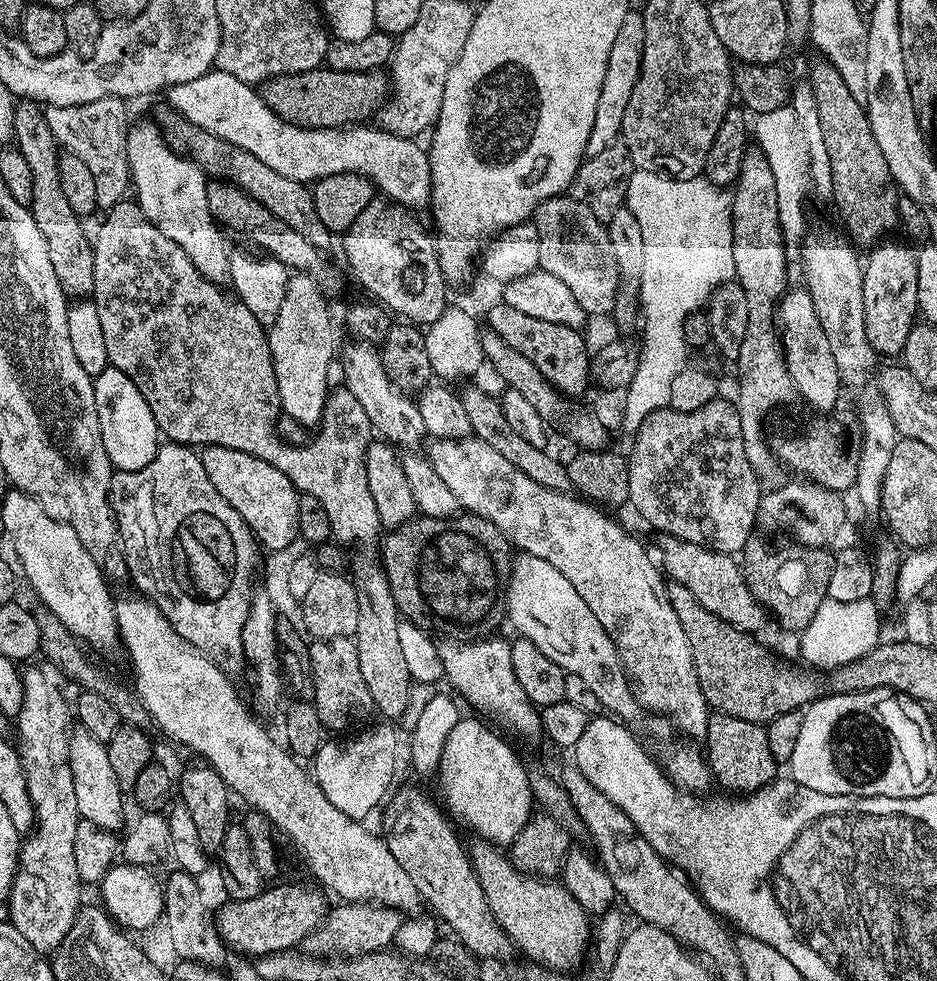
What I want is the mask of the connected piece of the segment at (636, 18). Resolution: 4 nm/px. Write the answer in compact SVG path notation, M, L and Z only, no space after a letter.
M630 10L618 30L618 38L614 38L614 46L610 46L610 62L606 62L606 78L602 78L602 94L598 94L598 110L594 110L594 126L586 142L585 157L600 154L602 150L620 140L622 118L626 114L626 106L630 103L630 94L634 94L634 86L638 82L642 66L643 45L643 15L639 11Z

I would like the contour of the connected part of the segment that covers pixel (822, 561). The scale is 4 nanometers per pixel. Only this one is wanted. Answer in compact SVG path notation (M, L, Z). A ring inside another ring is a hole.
M753 538L746 542L743 552L739 553L739 565L743 568L744 581L749 587L750 594L767 609L767 615L777 620L788 632L799 634L810 626L810 618L818 611L818 606L827 597L827 582L834 570L833 553L828 548L806 548L803 546L791 546L792 548L771 548L764 540ZM784 580L800 580L800 584L792 584L787 588Z

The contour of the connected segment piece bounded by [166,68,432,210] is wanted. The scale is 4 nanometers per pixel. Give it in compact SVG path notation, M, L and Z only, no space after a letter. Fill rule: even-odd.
M213 69L199 80L184 82L167 89L167 105L176 112L182 114L188 121L193 122L200 129L235 148L246 150L253 154L254 158L261 159L266 166L272 167L277 174L283 174L286 178L294 178L300 184L311 185L317 180L353 172L359 176L365 176L372 181L377 189L380 188L385 197L393 204L401 204L409 210L416 208L427 209L432 199L432 178L430 176L430 162L427 151L416 145L415 139L406 136L395 136L384 131L379 126L345 126L343 128L303 128L297 124L286 122L274 114L260 96L259 91L250 84L242 82L232 74L226 74L220 69Z

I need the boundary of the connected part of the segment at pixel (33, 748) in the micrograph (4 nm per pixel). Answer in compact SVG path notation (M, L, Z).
M32 668L29 672L23 673L24 677L24 693L22 694L22 710L14 717L14 732L20 735L20 744L18 743L18 751L20 761L24 767L24 777L26 778L26 786L28 787L28 797L36 811L36 819L34 821L34 833L36 836L29 835L27 839L21 843L19 853L19 868L16 877L13 879L12 891L9 893L6 907L7 919L16 927L18 934L22 934L22 938L26 938L26 942L30 942L30 946L34 946L34 950L51 954L55 952L57 946L62 942L62 938L66 938L66 934L70 934L70 926L74 926L74 918L80 913L82 901L80 901L80 888L82 889L82 881L78 874L78 864L74 862L74 834L80 825L80 811L78 810L78 798L74 798L74 778L70 774L70 738L72 737L72 729L74 727L74 716L70 711L70 704L64 701L64 696L39 672L38 669Z

